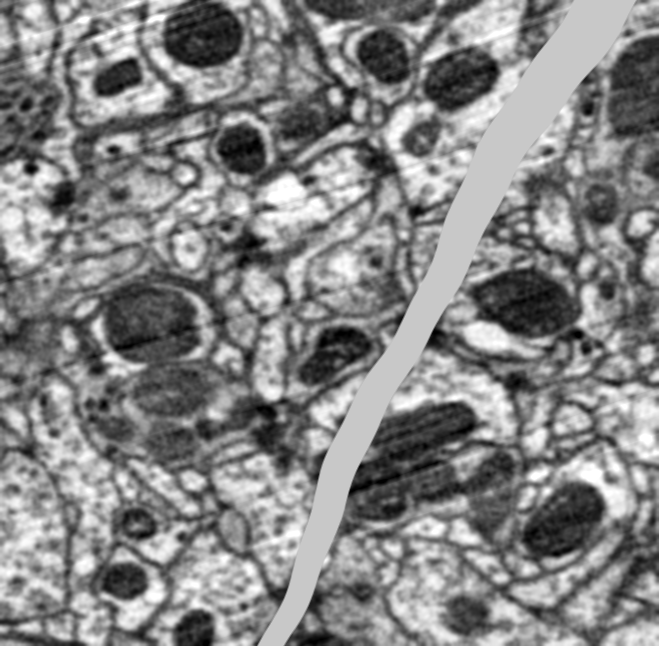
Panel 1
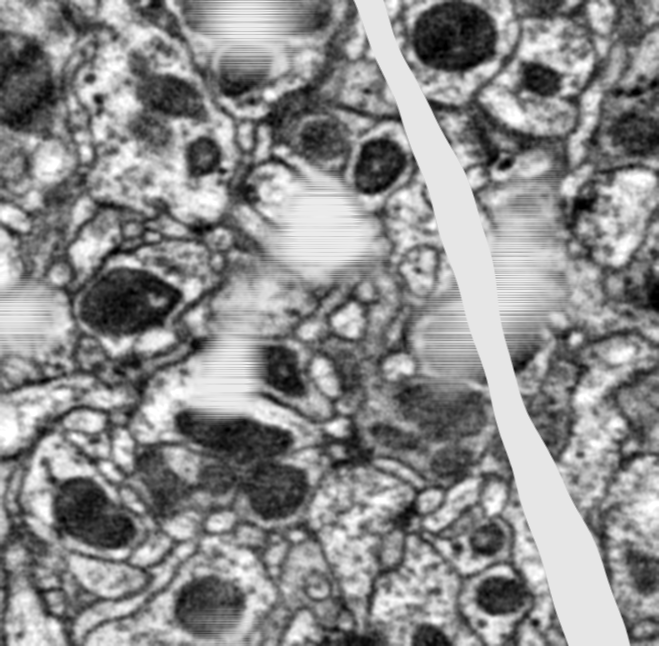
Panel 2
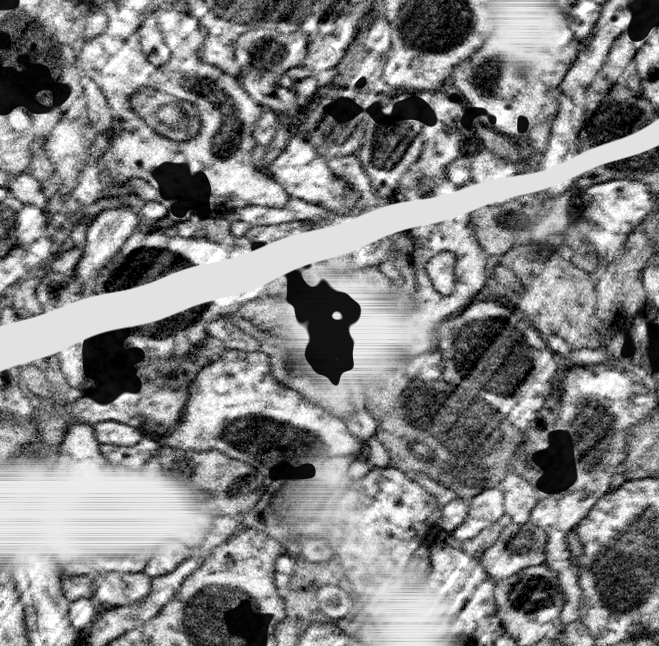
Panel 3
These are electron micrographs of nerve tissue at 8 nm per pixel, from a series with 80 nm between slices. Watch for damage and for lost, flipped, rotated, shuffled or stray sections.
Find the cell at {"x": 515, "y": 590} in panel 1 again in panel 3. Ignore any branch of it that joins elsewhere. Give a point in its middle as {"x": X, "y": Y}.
{"x": 114, "y": 590}

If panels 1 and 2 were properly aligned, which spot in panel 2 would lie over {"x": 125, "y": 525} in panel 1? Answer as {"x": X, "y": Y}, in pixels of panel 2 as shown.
{"x": 495, "y": 541}

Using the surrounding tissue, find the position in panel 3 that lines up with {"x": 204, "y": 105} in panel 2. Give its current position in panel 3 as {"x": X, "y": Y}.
{"x": 225, "y": 94}

